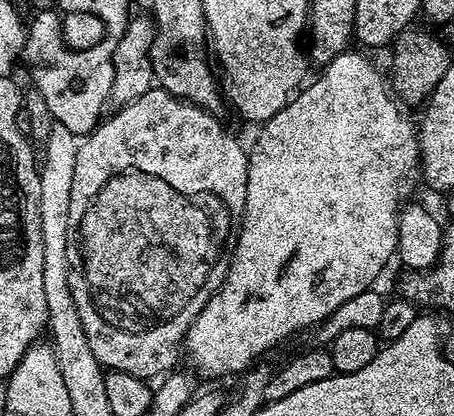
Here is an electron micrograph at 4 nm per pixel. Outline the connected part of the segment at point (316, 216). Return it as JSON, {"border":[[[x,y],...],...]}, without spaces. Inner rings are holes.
{"border":[[[345,50],[338,54],[319,69],[320,77],[307,86],[301,87],[288,101],[287,106],[278,110],[274,118],[264,121],[260,132],[248,152],[248,177],[246,178],[246,198],[244,199],[244,219],[240,222],[240,237],[236,243],[236,249],[232,255],[232,261],[228,267],[228,277],[224,284],[212,295],[210,302],[194,318],[190,330],[184,336],[182,345],[186,353],[186,360],[193,364],[201,377],[204,376],[228,376],[231,372],[243,374],[257,363],[256,360],[263,352],[271,350],[275,344],[283,342],[287,336],[300,332],[303,328],[311,329],[313,326],[325,320],[342,302],[354,298],[354,294],[362,294],[373,287],[372,284],[384,272],[384,267],[397,255],[396,243],[398,242],[398,218],[402,205],[409,199],[408,196],[422,180],[420,170],[420,137],[417,125],[407,116],[395,95],[390,91],[389,85],[380,77],[380,72],[363,56],[365,53]]]}

